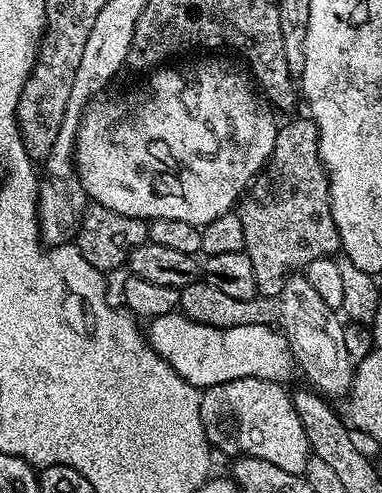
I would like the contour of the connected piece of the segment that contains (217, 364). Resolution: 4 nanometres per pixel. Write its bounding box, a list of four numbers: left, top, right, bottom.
[144,311,292,391]

